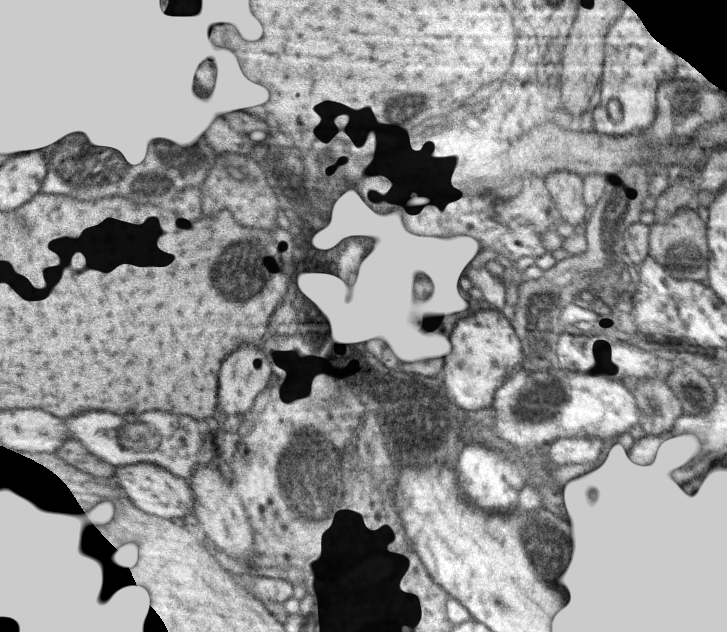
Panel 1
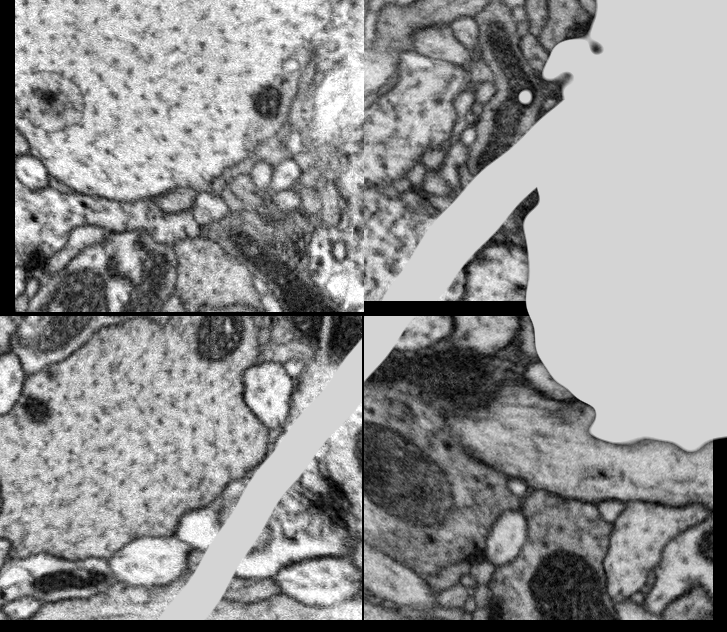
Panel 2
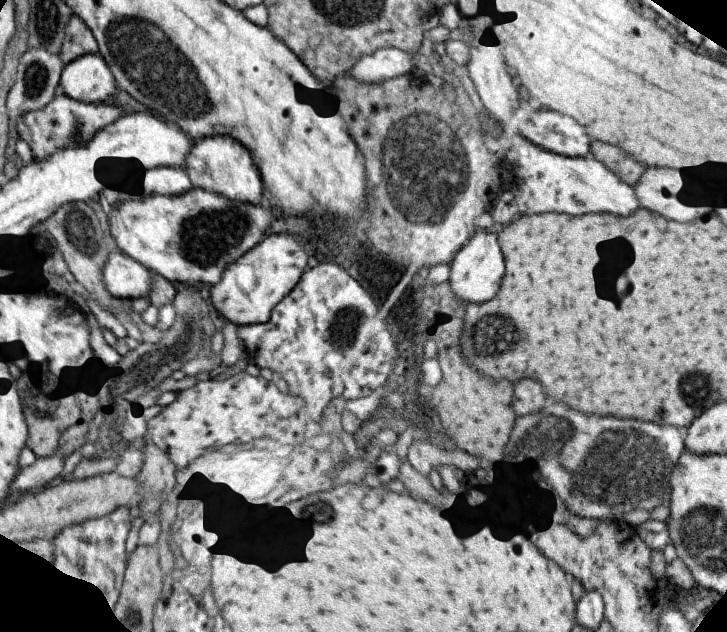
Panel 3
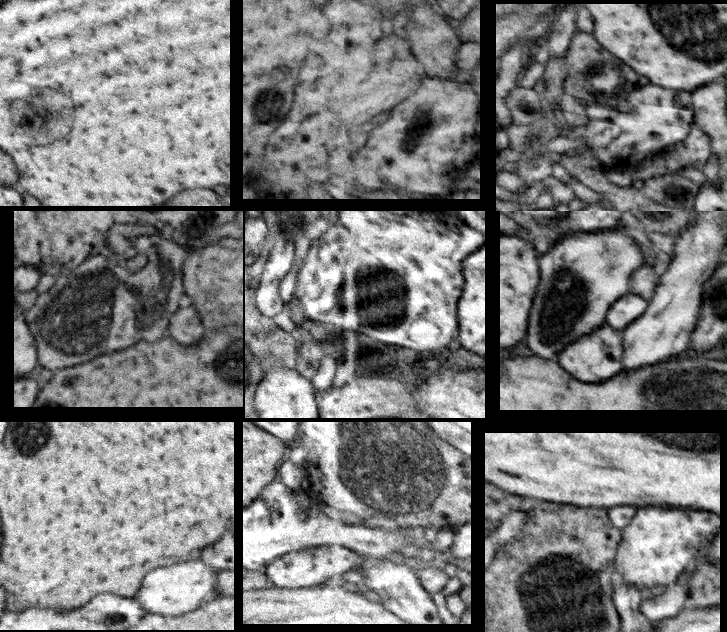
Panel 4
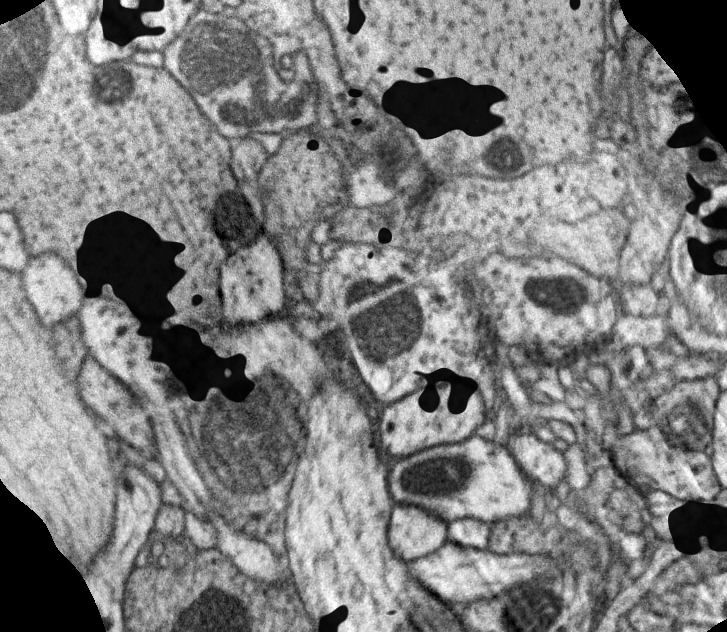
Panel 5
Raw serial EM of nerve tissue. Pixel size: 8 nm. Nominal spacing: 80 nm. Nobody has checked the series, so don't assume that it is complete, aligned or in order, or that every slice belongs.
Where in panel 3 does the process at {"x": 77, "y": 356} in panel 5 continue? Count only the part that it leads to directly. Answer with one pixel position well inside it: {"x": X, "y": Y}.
{"x": 630, "y": 170}

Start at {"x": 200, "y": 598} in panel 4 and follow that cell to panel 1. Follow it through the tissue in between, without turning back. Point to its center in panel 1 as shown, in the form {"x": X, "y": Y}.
{"x": 32, "y": 431}

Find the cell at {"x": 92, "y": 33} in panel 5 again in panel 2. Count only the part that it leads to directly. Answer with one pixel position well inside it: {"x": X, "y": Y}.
{"x": 0, "y": 390}

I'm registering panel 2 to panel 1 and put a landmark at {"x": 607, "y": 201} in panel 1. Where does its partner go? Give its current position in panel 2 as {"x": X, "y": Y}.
{"x": 485, "y": 31}

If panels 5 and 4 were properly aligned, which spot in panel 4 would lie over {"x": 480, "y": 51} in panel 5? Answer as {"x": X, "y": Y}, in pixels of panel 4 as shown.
{"x": 160, "y": 84}

